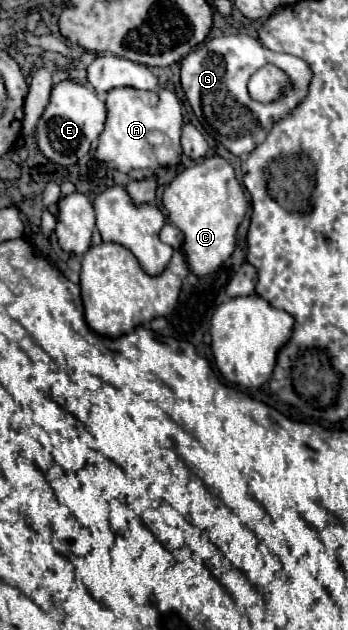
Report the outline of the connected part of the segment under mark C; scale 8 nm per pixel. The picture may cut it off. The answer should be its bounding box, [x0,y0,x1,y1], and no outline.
[163,156,247,276]

